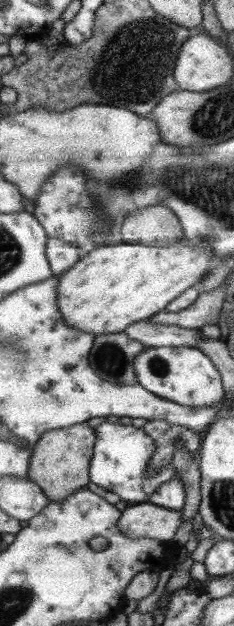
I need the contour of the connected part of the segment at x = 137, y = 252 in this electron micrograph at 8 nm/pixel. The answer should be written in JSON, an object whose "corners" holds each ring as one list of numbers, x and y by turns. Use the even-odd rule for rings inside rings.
{"corners":[[186,237,182,240,177,241,171,246,145,246,144,244,129,244,121,243,117,245,103,245,101,247,94,248,90,250,89,253,84,257,79,259,73,266,70,266,69,271,65,271,65,274,59,275,59,282,57,283,57,308,60,312,62,318,65,318,65,322,73,328,79,328,83,332,90,332,91,334,113,334,113,333,123,333,124,330,135,322,148,319,159,311,163,311,164,308,174,299,177,298,182,292,185,292,188,288,199,285,199,282,208,274,209,268,208,264,211,264,211,260,215,259,217,256,213,254,214,248,210,246,204,240,200,244,191,246]]}

